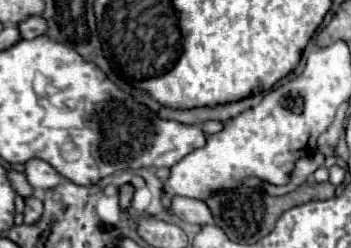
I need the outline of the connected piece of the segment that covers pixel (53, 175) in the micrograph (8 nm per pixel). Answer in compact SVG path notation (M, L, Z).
M30 159L24 163L24 175L28 179L28 183L34 189L52 189L62 181L62 175L58 175L58 171L54 171L54 167L50 167L46 161L42 159Z

